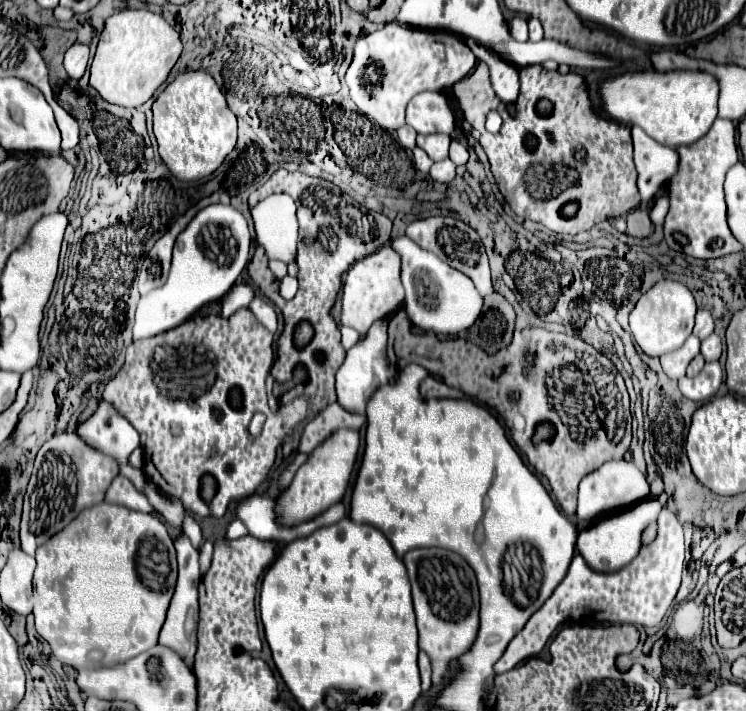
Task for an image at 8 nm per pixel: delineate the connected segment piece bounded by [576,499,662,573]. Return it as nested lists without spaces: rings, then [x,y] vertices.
[[[644,499],[640,503],[636,503],[632,509],[626,509],[622,513],[616,513],[604,521],[600,521],[598,525],[582,531],[578,535],[578,553],[584,557],[586,565],[598,573],[614,573],[622,567],[626,567],[626,563],[630,563],[640,547],[642,547],[642,533],[644,529],[654,523],[658,519],[662,505],[656,499]]]

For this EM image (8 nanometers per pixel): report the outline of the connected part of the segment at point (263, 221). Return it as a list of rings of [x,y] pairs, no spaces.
[[[280,193],[262,199],[252,209],[252,219],[256,225],[256,241],[266,249],[268,259],[284,263],[296,259],[296,203],[288,195]]]

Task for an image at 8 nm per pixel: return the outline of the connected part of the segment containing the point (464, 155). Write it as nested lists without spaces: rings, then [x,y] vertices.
[[[452,141],[450,143],[450,159],[456,163],[456,165],[464,165],[468,161],[468,149],[458,143],[458,141]]]

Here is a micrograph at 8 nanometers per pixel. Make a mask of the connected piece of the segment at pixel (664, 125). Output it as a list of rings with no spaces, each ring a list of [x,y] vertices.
[[[630,69],[622,75],[604,79],[598,85],[602,107],[610,119],[622,125],[638,125],[654,141],[680,147],[698,141],[712,127],[718,115],[718,81],[706,71],[666,71]]]

